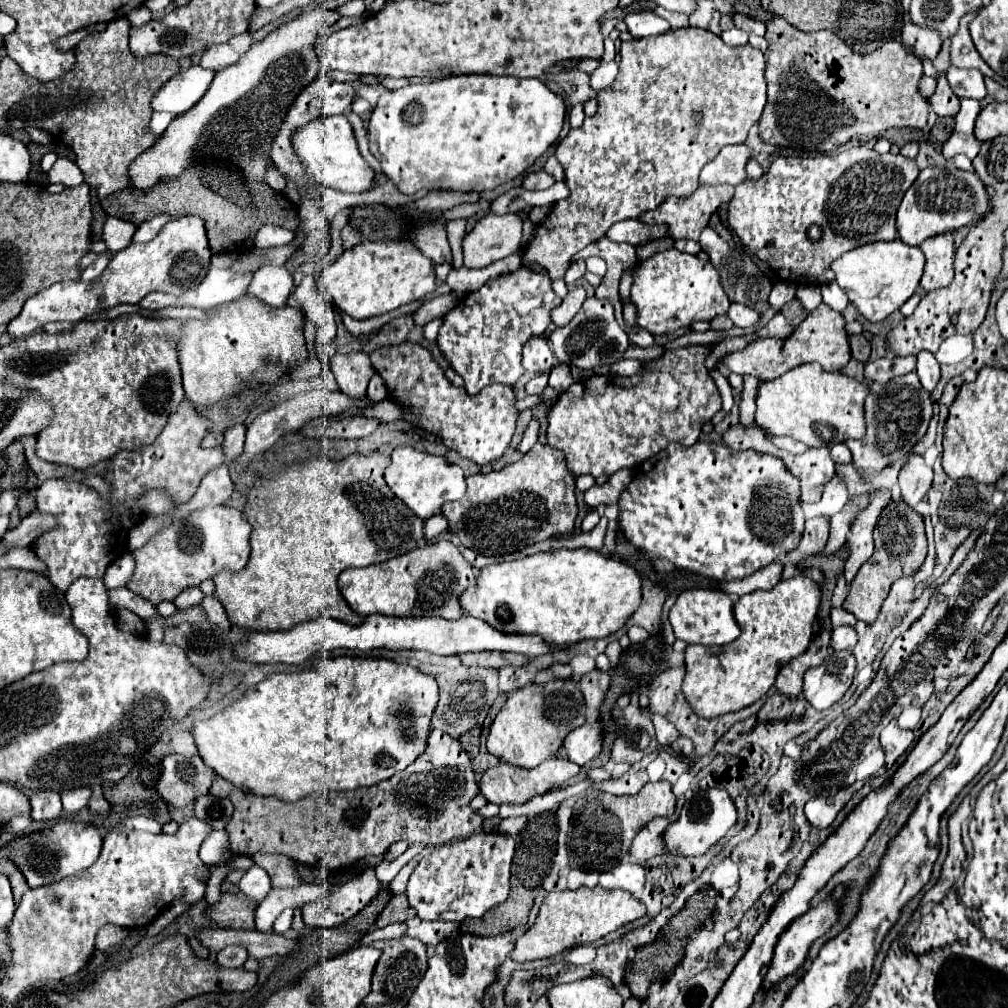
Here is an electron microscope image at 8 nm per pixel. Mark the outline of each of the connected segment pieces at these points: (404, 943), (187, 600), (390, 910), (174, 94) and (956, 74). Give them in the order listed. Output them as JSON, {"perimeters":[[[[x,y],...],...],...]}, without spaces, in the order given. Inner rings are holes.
{"perimeters":[[[[399,937],[399,939],[389,939],[389,941],[375,941],[373,947],[381,949],[383,955],[377,961],[375,973],[373,973],[373,987],[371,987],[371,997],[367,999],[369,1005],[379,1005],[379,1003],[395,1003],[395,1001],[407,1001],[417,983],[425,975],[427,967],[427,947],[419,939],[413,937]]],[[[189,587],[173,603],[177,605],[177,609],[189,609],[189,607],[195,607],[197,603],[201,603],[201,599],[203,599],[201,589],[199,587]]],[[[401,893],[401,895],[393,895],[389,899],[389,903],[385,905],[385,909],[379,913],[375,925],[377,927],[385,927],[385,925],[391,925],[391,923],[405,923],[411,915],[411,907],[407,903],[407,897]]],[[[193,65],[187,71],[177,73],[161,87],[151,107],[155,111],[169,111],[175,115],[183,115],[205,95],[205,91],[213,81],[213,75],[215,71],[203,69],[201,65]]],[[[949,67],[947,69],[947,81],[957,97],[971,97],[971,99],[983,99],[987,95],[983,85],[983,75],[977,69],[959,69]]]]}

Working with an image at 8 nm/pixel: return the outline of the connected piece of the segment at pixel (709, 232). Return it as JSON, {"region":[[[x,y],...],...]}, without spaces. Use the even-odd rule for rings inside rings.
{"region":[[[705,227],[701,237],[699,237],[699,243],[703,247],[703,251],[709,253],[709,261],[717,267],[719,275],[721,275],[721,285],[725,287],[727,295],[731,301],[735,303],[743,303],[755,311],[763,311],[769,307],[769,293],[771,293],[771,281],[767,275],[761,273],[761,269],[753,263],[753,259],[749,255],[741,255],[741,253],[733,253],[731,247],[711,229],[711,227]]]}

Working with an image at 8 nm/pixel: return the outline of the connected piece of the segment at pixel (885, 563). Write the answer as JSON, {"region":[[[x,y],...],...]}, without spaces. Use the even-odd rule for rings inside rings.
{"region":[[[891,499],[889,505],[881,511],[879,523],[875,525],[875,531],[873,531],[873,539],[875,539],[875,553],[859,569],[859,573],[851,581],[849,593],[843,601],[843,607],[865,623],[875,621],[875,617],[881,609],[881,603],[887,597],[893,581],[897,581],[903,575],[915,573],[927,557],[927,537],[925,537],[923,517],[901,501]]]}

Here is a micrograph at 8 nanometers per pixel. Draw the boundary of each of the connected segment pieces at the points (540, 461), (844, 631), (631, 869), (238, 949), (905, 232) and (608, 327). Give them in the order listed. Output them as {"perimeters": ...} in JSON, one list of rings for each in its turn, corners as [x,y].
{"perimeters":[[[[535,443],[519,461],[505,465],[501,471],[469,475],[469,477],[467,477],[467,491],[465,491],[465,497],[463,497],[461,501],[451,501],[451,503],[445,503],[445,505],[441,507],[441,515],[449,521],[449,531],[455,533],[455,535],[459,537],[459,541],[461,541],[465,547],[473,549],[473,551],[479,553],[479,555],[487,555],[487,557],[491,557],[491,555],[509,555],[509,553],[515,553],[515,551],[519,551],[519,549],[523,549],[523,547],[529,547],[529,545],[533,545],[533,543],[537,543],[537,541],[545,541],[545,539],[551,539],[551,537],[569,535],[569,533],[573,531],[573,527],[575,527],[577,513],[579,513],[579,507],[577,507],[577,499],[575,499],[575,477],[573,477],[573,473],[569,473],[563,453],[561,453],[559,449],[549,447],[547,443]]],[[[841,625],[837,629],[833,629],[833,637],[831,637],[831,647],[835,651],[851,651],[857,643],[857,631],[851,625]]],[[[621,863],[619,867],[601,873],[599,885],[605,889],[625,889],[629,893],[639,893],[645,883],[645,869],[637,863]]],[[[231,945],[217,953],[217,963],[221,967],[241,967],[247,959],[247,951],[243,945]]],[[[927,167],[919,173],[915,183],[903,195],[903,201],[897,209],[897,233],[903,243],[921,245],[925,239],[953,231],[957,227],[969,225],[989,211],[989,203],[981,181],[975,173],[949,169],[949,167]]],[[[589,297],[569,325],[555,327],[553,331],[549,331],[549,341],[553,345],[559,363],[577,369],[595,369],[601,363],[611,365],[615,361],[621,361],[625,349],[629,347],[627,333],[615,321],[613,305],[607,299],[597,299],[597,297]]]]}

